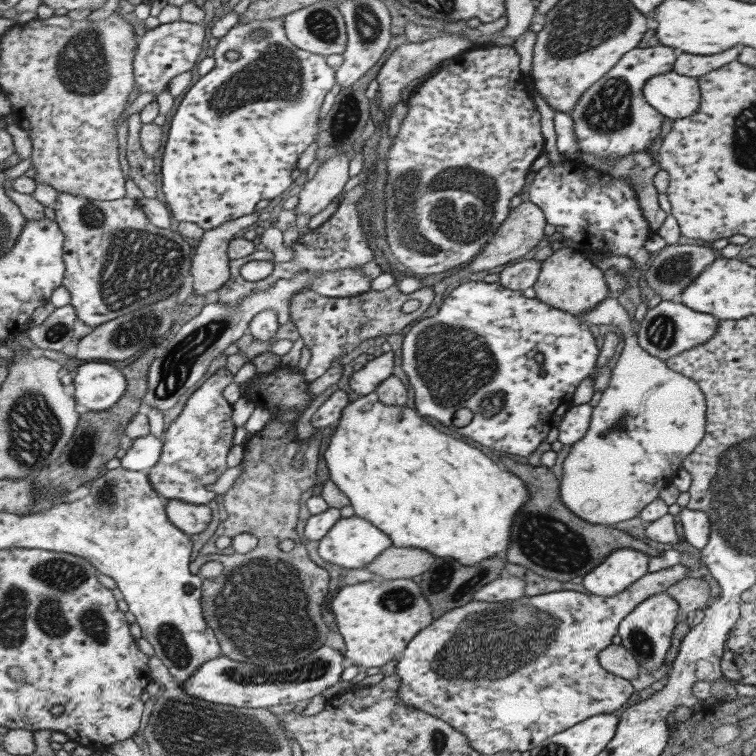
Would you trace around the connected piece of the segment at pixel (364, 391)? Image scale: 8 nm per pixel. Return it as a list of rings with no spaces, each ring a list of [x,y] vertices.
[[[388,351],[367,362],[360,370],[354,371],[349,378],[349,389],[358,396],[370,394],[390,376],[392,368],[393,354]]]

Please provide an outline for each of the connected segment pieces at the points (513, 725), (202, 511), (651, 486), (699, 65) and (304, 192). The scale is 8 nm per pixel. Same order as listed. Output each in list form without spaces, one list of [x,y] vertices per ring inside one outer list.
[[[677,563],[645,573],[613,596],[559,590],[549,592],[549,596],[521,597],[503,602],[466,602],[433,619],[405,645],[394,668],[400,678],[396,696],[403,704],[409,704],[452,726],[480,754],[531,750],[546,738],[594,714],[611,713],[627,702],[633,692],[631,684],[603,670],[599,666],[597,653],[611,644],[617,625],[637,604],[685,577],[687,566]]]
[[[166,500],[164,511],[169,522],[186,535],[194,535],[205,530],[211,520],[211,509],[206,505]]]
[[[607,296],[603,301],[596,304],[596,307],[581,313],[578,316],[582,321],[588,324],[612,324],[613,326],[619,328],[620,334],[623,337],[623,348],[622,353],[619,354],[617,362],[613,369],[606,373],[605,381],[607,383],[607,389],[601,392],[601,398],[597,406],[592,408],[591,417],[589,420],[589,427],[585,431],[585,435],[581,437],[577,442],[571,444],[571,449],[569,453],[563,459],[562,466],[562,477],[560,479],[559,489],[556,490],[556,495],[559,501],[567,507],[574,515],[579,518],[589,522],[591,524],[598,525],[614,525],[616,522],[623,522],[629,520],[630,518],[637,517],[639,511],[651,503],[654,499],[658,498],[659,490],[665,488],[671,483],[671,480],[675,478],[677,470],[682,468],[682,462],[698,444],[704,434],[705,426],[705,414],[706,405],[703,394],[699,391],[699,387],[695,385],[695,382],[691,378],[687,378],[684,375],[677,373],[676,371],[671,371],[666,365],[665,361],[657,359],[652,355],[647,354],[638,344],[636,339],[636,334],[631,330],[631,324],[629,323],[629,317],[623,309],[622,303],[620,303],[616,297]]]
[[[741,45],[731,46],[723,52],[719,52],[719,54],[707,56],[678,52],[672,66],[672,71],[681,76],[690,76],[697,79],[707,74],[710,70],[736,60],[741,49]]]
[[[339,153],[318,167],[315,175],[311,180],[304,182],[297,195],[295,214],[305,214],[311,218],[317,212],[321,212],[347,182],[349,161],[347,153]]]

